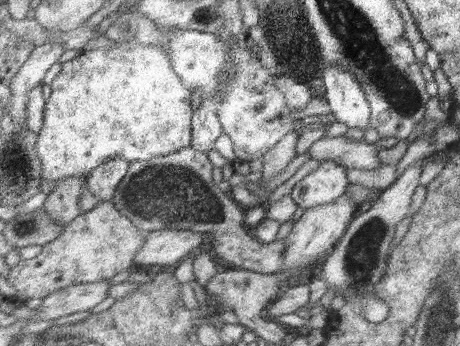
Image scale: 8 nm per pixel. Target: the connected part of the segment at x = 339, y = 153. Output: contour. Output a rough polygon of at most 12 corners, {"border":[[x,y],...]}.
{"border":[[341,136],[320,138],[307,149],[311,160],[347,169],[382,166],[374,144]]}

